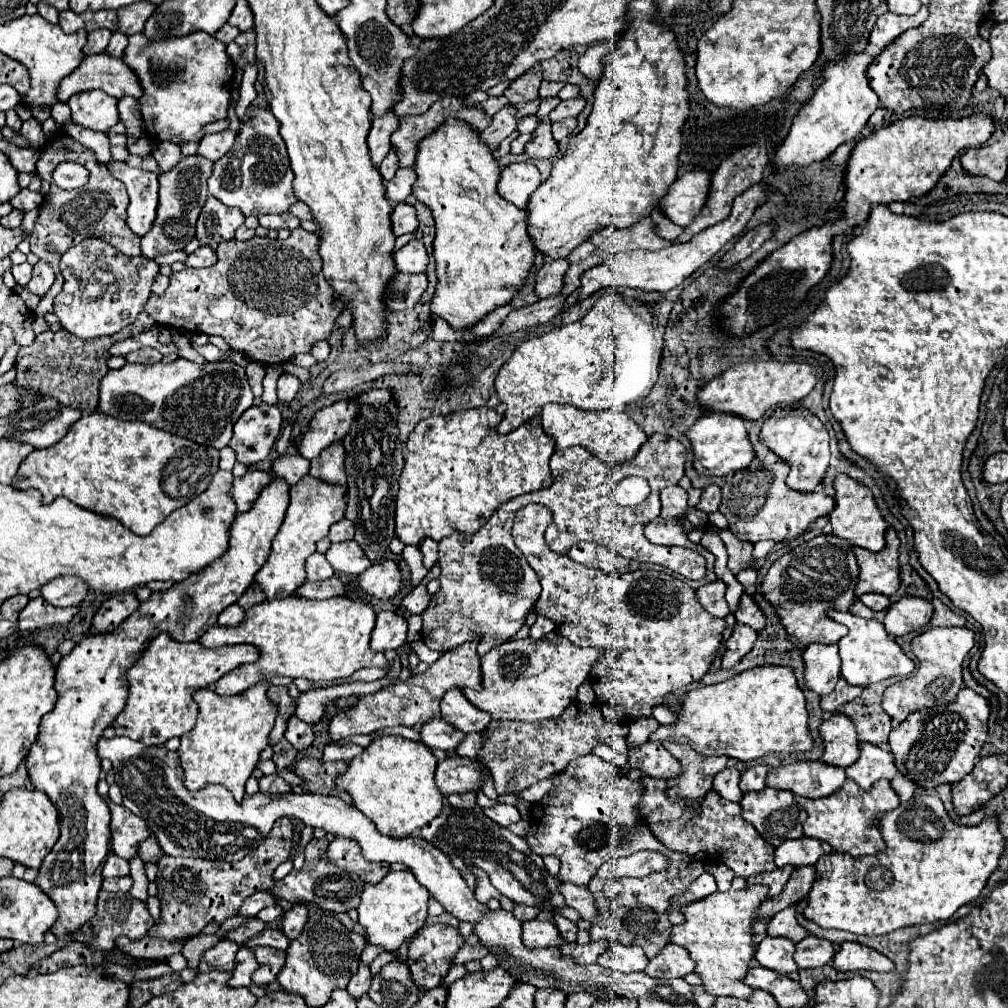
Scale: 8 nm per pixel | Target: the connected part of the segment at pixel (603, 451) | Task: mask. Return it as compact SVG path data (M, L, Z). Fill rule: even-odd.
M547 403L543 407L541 421L543 421L543 431L549 437L553 437L557 449L583 445L597 457L605 459L609 465L619 465L625 459L631 459L637 453L637 449L647 441L645 431L641 431L627 413L617 413L617 411L583 411L571 405Z

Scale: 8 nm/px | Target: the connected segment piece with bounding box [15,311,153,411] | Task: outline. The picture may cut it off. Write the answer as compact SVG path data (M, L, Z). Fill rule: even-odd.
M139 313L137 321L125 329L121 329L115 335L109 337L95 337L95 339L79 339L71 335L65 329L59 331L43 331L37 335L35 343L29 347L21 347L17 353L17 363L15 363L15 385L27 391L37 393L39 397L53 397L61 405L79 409L79 411L95 411L99 403L99 383L103 375L109 371L107 361L111 357L109 347L121 339L133 337L153 325L153 319L147 317L147 313Z

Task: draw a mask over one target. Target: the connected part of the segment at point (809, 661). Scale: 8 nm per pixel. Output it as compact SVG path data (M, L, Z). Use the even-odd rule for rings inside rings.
M809 643L805 649L805 683L817 695L827 695L839 679L839 647L837 643Z

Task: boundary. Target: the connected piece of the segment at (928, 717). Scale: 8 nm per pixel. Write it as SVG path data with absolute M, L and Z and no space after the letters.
M963 687L953 703L919 709L889 733L889 747L899 773L913 783L933 789L943 783L961 781L979 759L979 751L987 737L989 703L975 691Z

